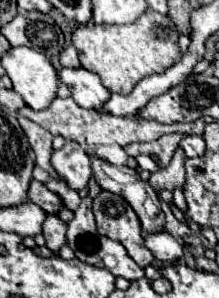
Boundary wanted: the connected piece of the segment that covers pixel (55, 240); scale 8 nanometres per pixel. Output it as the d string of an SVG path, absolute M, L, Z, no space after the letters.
M47 214L43 222L43 236L47 240L49 250L59 252L59 248L65 246L65 230L67 230L67 224L57 214Z

